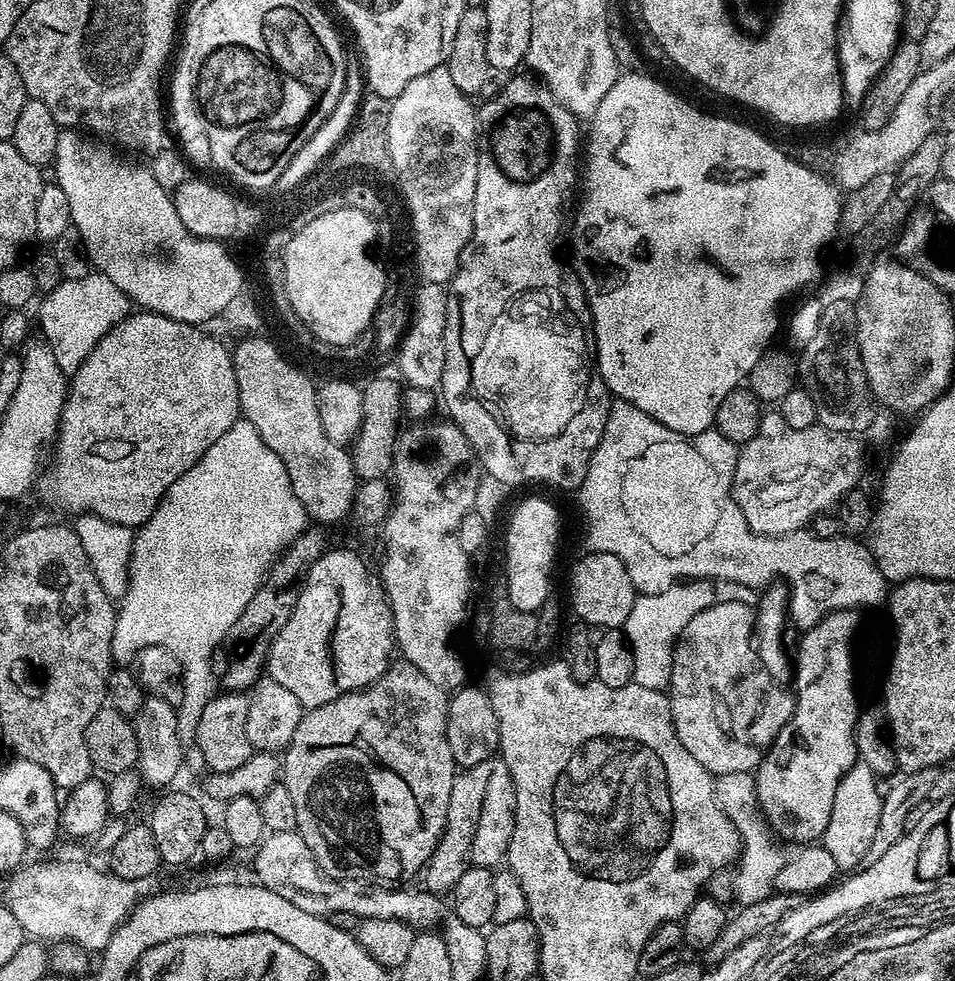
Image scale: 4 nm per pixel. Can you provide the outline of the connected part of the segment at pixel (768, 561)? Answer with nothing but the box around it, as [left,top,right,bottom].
[578,399,852,630]

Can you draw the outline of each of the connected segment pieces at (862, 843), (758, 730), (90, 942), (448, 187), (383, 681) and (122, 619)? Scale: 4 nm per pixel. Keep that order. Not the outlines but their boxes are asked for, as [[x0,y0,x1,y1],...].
[[822,762,883,869],[666,602,794,777],[3,860,154,954],[388,66,478,254],[282,658,458,886],[112,418,310,742]]

